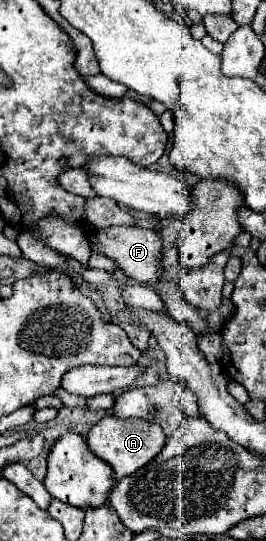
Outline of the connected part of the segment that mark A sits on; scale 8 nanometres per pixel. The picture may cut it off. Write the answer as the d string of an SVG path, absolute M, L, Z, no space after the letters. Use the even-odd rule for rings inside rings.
M104 416L100 422L96 422L90 428L86 440L88 440L90 450L98 458L102 458L104 462L108 462L114 468L116 480L122 480L124 476L134 474L144 464L148 464L154 456L160 454L160 450L166 444L166 434L160 428L160 424L154 424L154 422L146 422L146 420L120 420L116 416Z

